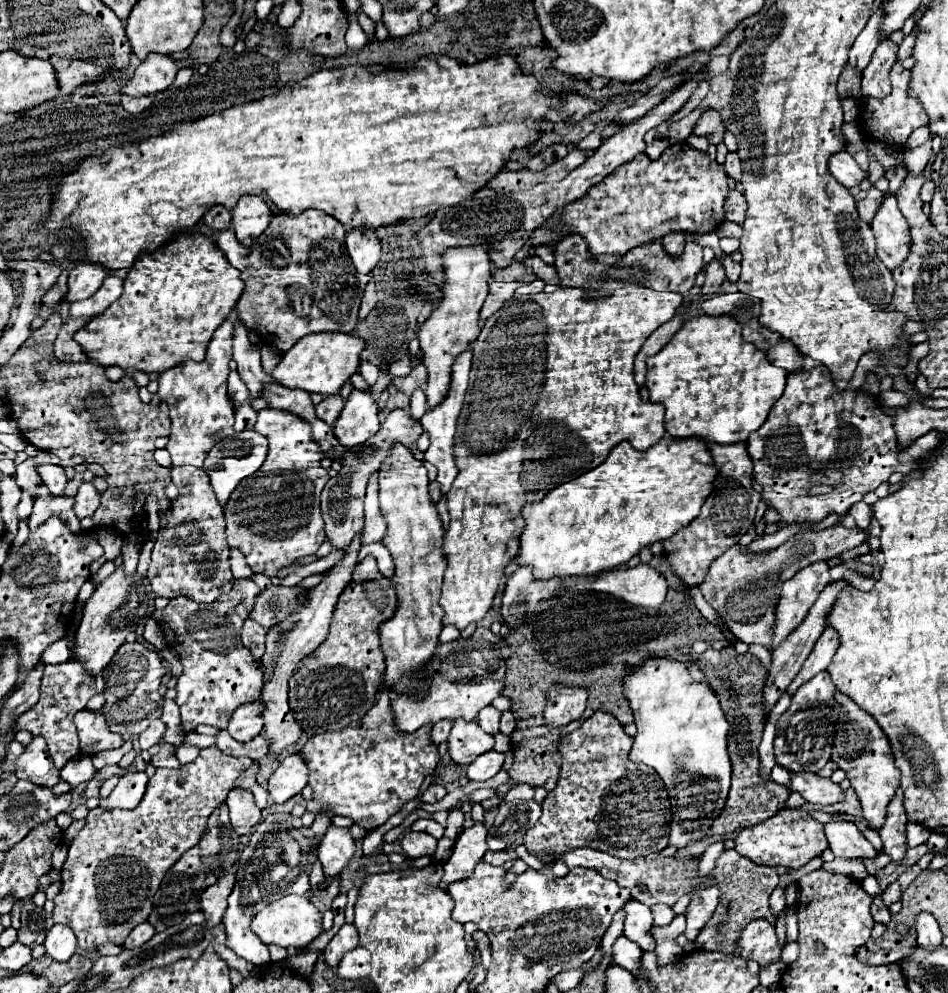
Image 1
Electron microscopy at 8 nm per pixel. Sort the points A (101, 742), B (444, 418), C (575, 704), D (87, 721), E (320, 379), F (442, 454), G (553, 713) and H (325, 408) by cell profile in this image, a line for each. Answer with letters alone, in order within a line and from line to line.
A D
B F
C G
E
H

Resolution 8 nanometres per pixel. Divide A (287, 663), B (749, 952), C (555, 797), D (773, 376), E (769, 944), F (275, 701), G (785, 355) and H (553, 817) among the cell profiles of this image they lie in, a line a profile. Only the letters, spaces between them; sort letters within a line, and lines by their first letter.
A F
B E
C H
D
G

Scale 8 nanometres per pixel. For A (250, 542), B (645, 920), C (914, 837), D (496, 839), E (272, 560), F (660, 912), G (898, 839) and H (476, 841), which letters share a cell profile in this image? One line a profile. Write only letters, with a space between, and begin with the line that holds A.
A E
B
C
D
F
G
H

